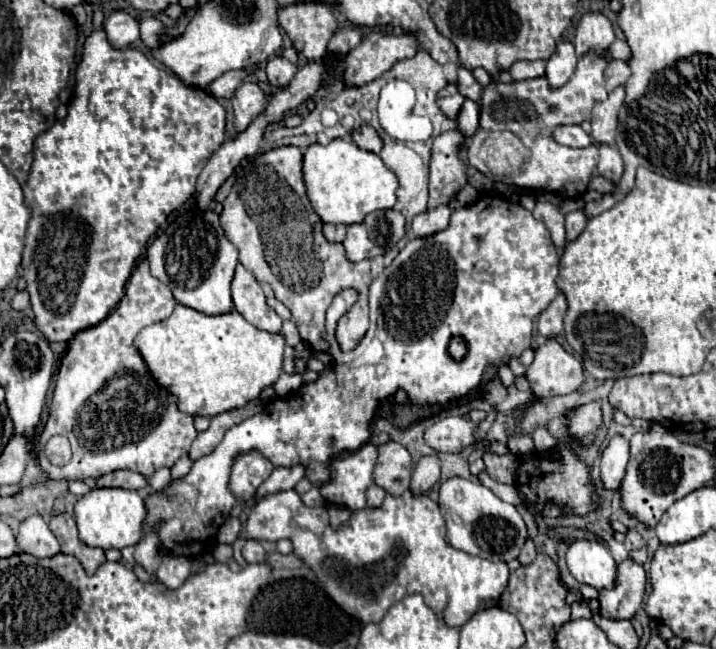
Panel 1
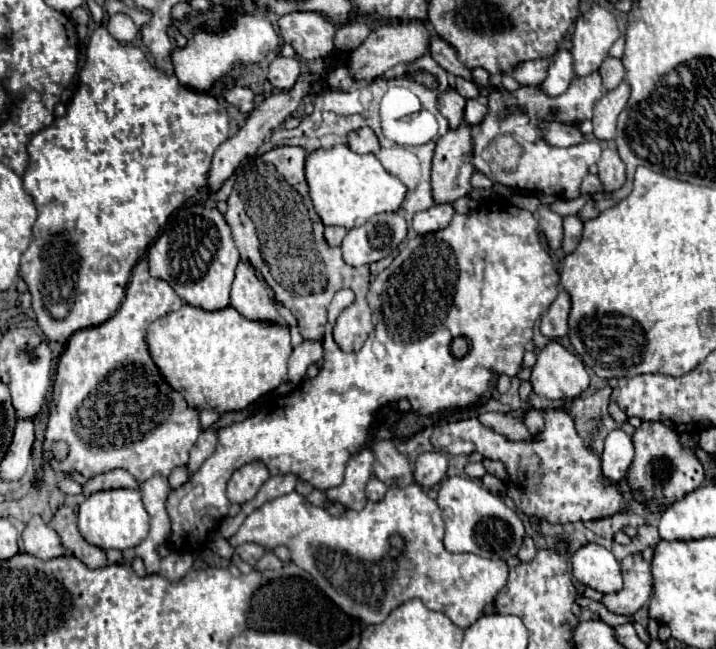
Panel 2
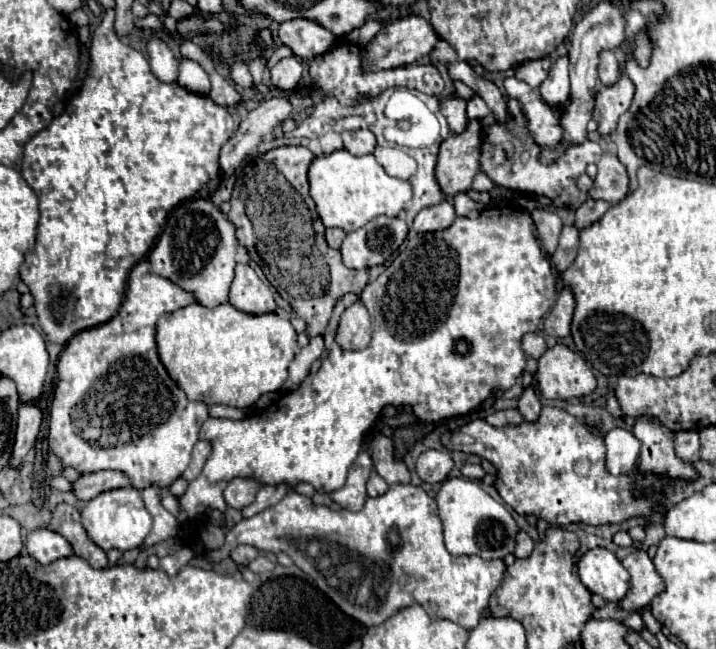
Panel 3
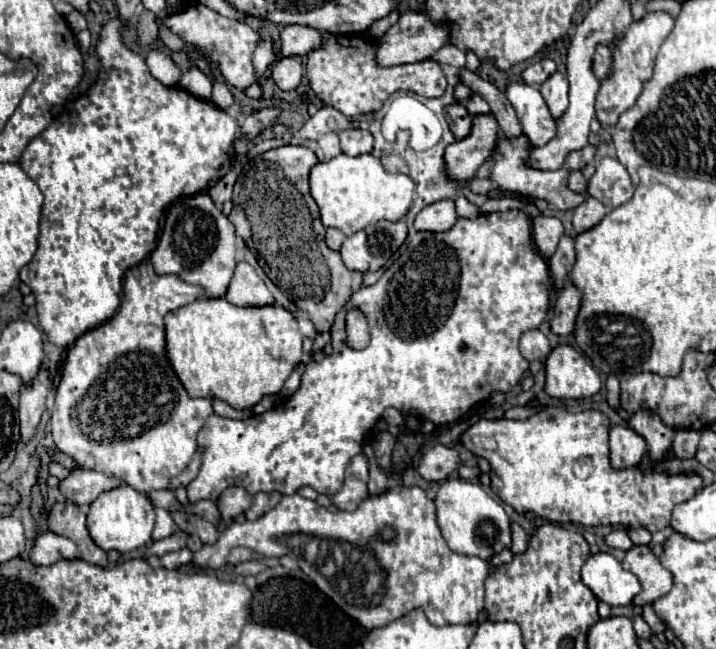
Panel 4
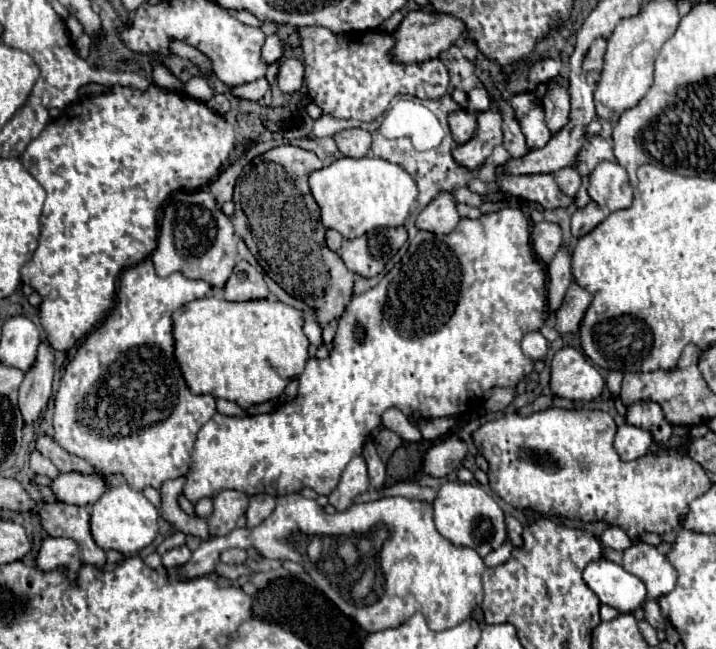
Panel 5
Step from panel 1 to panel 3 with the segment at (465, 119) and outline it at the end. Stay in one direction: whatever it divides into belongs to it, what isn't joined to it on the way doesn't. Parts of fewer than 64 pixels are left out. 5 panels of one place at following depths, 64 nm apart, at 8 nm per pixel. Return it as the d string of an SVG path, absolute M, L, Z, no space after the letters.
M474 96L468 100L468 118L486 118L490 114L488 106L484 104L484 100L480 100L480 96Z

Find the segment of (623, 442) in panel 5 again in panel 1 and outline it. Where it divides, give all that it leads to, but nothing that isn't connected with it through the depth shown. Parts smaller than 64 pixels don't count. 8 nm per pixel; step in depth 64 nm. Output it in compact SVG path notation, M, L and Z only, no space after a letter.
M616 434L610 438L606 450L602 452L602 464L600 464L600 476L604 482L604 488L616 490L626 474L626 464L630 458L630 444L624 436Z

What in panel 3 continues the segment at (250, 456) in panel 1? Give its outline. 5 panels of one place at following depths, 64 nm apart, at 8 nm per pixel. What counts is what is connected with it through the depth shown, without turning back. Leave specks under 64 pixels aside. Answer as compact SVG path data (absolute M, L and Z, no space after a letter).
M234 478L226 490L224 490L224 500L230 508L242 510L248 504L252 504L256 492L258 492L258 484L254 480L244 480L244 478Z

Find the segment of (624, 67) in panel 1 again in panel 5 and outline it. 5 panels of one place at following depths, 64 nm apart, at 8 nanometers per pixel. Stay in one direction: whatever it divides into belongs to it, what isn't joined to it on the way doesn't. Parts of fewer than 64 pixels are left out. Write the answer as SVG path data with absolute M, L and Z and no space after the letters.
M594 40L592 48L588 50L588 56L584 56L584 72L600 72L602 68L602 58L606 52L606 40Z

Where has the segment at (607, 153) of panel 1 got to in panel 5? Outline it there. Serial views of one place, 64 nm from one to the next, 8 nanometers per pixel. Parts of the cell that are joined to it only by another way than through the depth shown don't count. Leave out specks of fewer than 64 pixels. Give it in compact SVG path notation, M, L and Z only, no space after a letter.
M602 162L590 174L588 196L606 212L624 210L632 204L632 188L628 174L616 162Z

